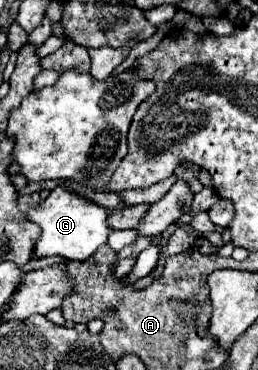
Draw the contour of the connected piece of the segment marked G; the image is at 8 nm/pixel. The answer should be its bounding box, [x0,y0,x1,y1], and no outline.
[25,188,109,260]

